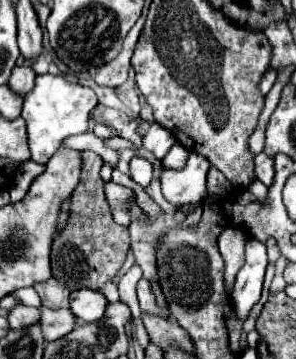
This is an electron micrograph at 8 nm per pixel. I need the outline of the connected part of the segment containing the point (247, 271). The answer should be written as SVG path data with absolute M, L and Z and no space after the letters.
M250 237L245 245L245 261L236 275L232 289L232 303L238 317L246 317L250 309L258 303L264 283L264 273L268 265L267 248L262 241Z

